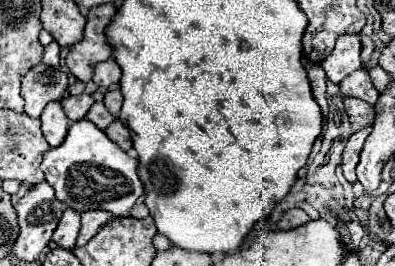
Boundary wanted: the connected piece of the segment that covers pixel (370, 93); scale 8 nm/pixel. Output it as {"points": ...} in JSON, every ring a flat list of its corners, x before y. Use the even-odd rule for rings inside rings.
{"points":[[360,68,358,72,346,76,340,82,340,92,344,96,358,98,358,100,364,100,364,102,370,102,370,104,378,102,378,90,374,88,374,84,370,80,368,70,364,70,364,68]]}

